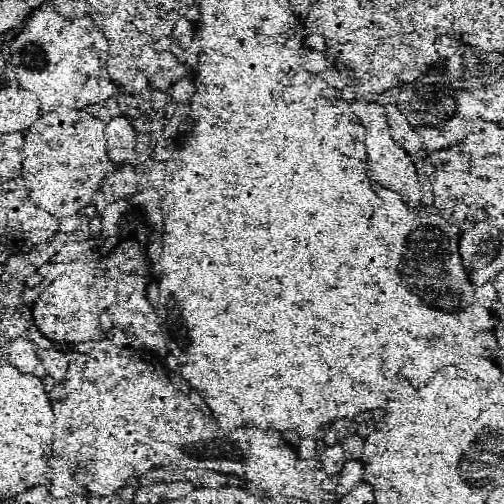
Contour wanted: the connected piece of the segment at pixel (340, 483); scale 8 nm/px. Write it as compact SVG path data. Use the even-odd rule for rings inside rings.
M345 460L342 469L336 475L335 498L346 495L363 480L364 469L359 460Z

